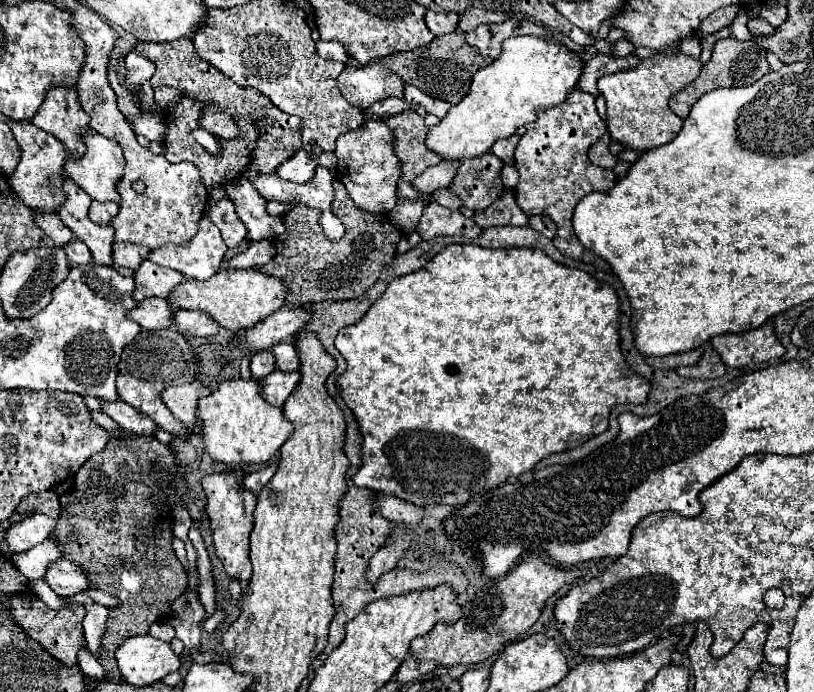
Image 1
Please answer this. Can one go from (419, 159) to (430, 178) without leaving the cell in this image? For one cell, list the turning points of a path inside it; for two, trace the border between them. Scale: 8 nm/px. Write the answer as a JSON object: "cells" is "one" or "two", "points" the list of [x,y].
{"cells":"two","points":[[430,196],[417,193],[411,183],[425,169],[438,165],[441,163],[441,160]]}

